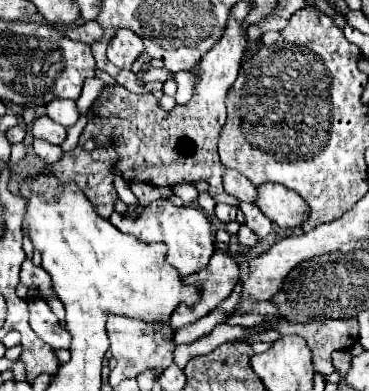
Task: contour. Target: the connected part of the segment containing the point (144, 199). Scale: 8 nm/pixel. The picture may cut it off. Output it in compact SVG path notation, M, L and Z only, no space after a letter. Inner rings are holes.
M131 181L129 187L131 187L131 191L135 193L135 197L139 199L137 209L131 209L131 211L129 211L129 219L139 217L141 211L147 207L147 203L155 201L155 197L169 197L169 195L171 195L171 189L169 189L169 187L153 187L153 185L141 183L141 181Z

